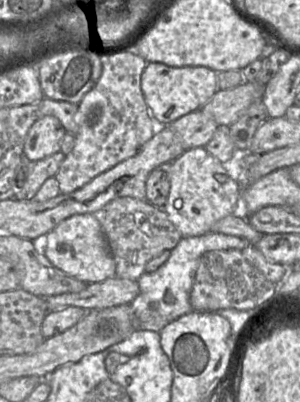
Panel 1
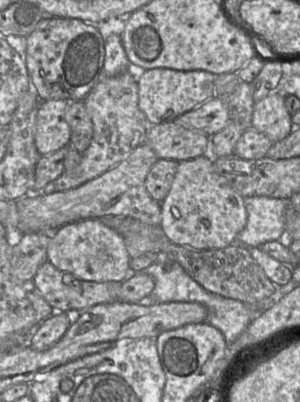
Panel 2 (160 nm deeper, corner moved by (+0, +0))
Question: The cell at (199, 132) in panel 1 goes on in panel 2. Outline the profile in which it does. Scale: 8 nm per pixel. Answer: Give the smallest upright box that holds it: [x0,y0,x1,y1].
[145,120,210,161]

